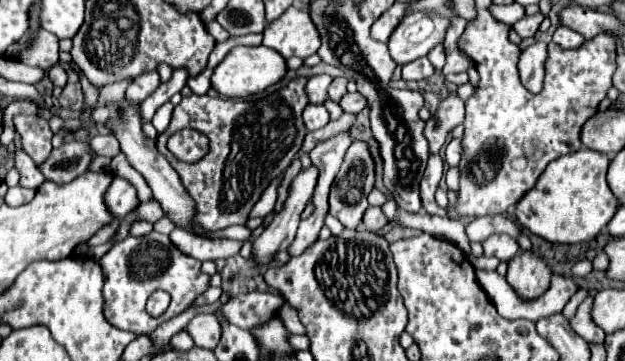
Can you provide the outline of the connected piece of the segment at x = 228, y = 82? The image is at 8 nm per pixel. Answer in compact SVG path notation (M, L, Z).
M259 45L259 47L235 47L215 67L213 77L211 77L211 85L223 97L229 97L229 99L241 97L243 99L243 97L265 91L269 85L279 83L285 77L285 73L287 73L287 63L275 49L269 49L263 45Z

